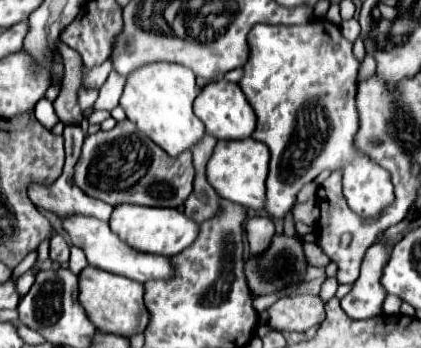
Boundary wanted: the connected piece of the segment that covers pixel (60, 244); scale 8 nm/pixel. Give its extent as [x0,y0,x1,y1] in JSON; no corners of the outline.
[50,236,70,262]

